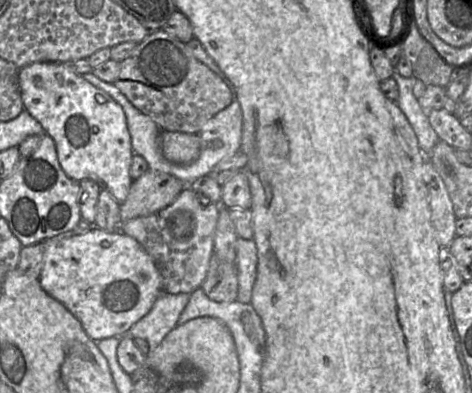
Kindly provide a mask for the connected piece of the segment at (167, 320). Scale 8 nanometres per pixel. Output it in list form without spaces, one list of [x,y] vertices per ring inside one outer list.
[[[162,292],[155,301],[152,309],[136,322],[127,332],[132,338],[145,339],[149,344],[149,352],[153,353],[166,335],[178,325],[179,317],[190,299],[189,293],[169,294]]]

